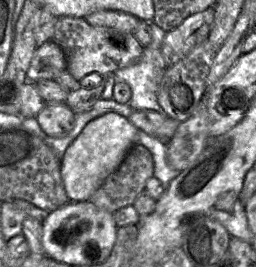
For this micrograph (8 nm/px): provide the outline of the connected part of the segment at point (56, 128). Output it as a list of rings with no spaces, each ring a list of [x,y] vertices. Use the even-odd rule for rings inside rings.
[[[45,103],[36,115],[42,130],[50,137],[64,137],[73,128],[75,113],[63,103]]]

